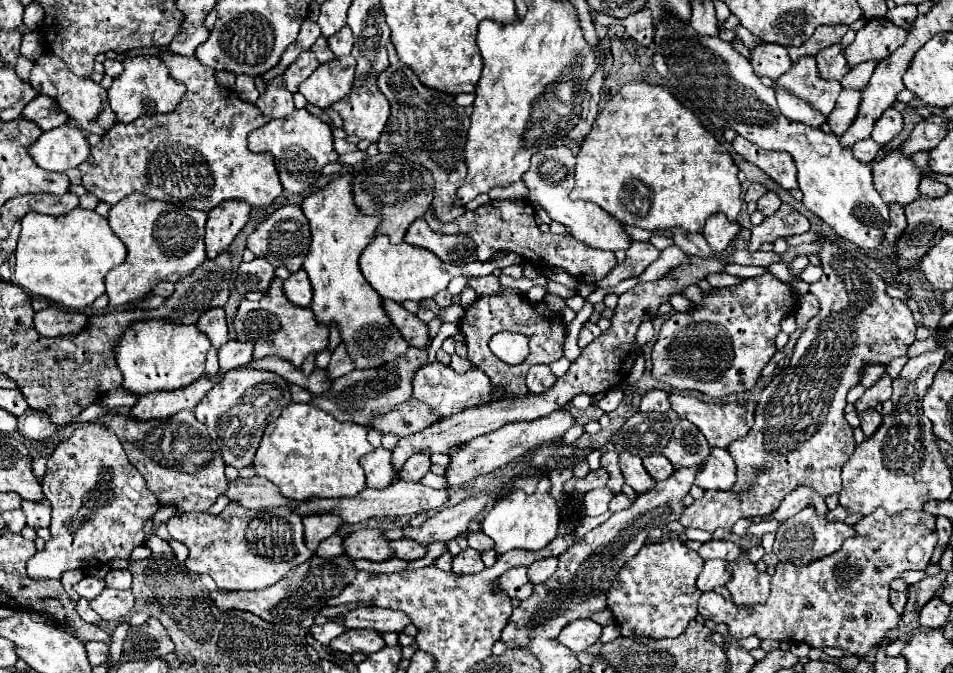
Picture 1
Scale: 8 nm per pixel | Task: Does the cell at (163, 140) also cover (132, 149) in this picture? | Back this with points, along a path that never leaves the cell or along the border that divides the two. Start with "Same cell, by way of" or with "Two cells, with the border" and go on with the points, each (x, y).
Same cell, by way of (147, 136)

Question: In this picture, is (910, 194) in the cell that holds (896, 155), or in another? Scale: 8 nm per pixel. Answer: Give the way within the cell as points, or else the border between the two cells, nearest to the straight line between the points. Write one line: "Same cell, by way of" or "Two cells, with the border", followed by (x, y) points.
Same cell, by way of (889, 168)

